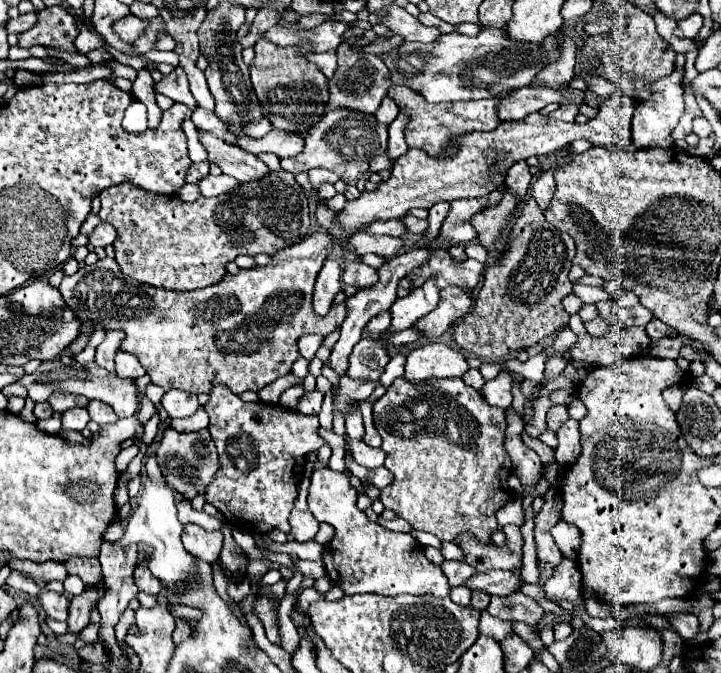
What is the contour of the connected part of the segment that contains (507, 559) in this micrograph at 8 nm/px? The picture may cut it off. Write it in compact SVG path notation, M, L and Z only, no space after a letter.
M505 525L503 527L507 545L495 547L493 543L481 545L475 541L475 537L461 537L457 541L459 547L465 551L465 561L473 565L477 571L491 571L491 569L519 569L521 567L521 547L523 547L523 537L517 525Z

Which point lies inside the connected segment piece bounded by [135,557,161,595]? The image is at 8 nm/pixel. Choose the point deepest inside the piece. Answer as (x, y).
(145, 581)

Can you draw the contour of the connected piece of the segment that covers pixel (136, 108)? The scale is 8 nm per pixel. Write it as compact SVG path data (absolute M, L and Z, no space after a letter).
M140 101L133 102L127 111L122 126L128 132L143 132L148 129L147 107Z

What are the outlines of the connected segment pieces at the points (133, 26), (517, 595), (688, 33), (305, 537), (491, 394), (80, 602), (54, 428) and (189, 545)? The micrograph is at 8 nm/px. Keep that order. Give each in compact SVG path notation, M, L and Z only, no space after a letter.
M127 15L113 23L113 31L119 35L119 39L129 43L135 43L145 33L147 27L149 27L149 19L141 19L135 15Z
M513 591L507 597L491 597L487 611L493 617L505 621L523 621L527 625L537 625L543 615L543 609L537 605L537 601L523 595L521 591Z
M693 13L693 15L685 17L685 19L681 19L681 21L677 23L677 37L693 39L693 37L699 33L699 29L703 27L703 21L705 21L705 19L703 19L699 13Z
M305 477L299 483L299 495L295 499L295 507L289 515L289 525L291 525L291 535L295 537L295 541L313 541L319 529L319 523L315 521L315 517L309 513L307 507L307 489L309 489L309 477Z
M499 373L495 379L485 381L481 395L489 405L507 409L511 405L511 377L507 373Z
M97 583L93 587L87 587L81 595L71 599L69 619L67 619L67 625L69 625L71 633L79 633L89 623L89 613L99 599L99 589L101 589L101 585Z
M49 418L46 420L38 420L37 427L49 434L58 434L61 429L61 418Z
M187 523L183 527L181 541L183 541L183 547L191 555L195 555L207 563L215 563L219 559L221 547L223 547L223 533L221 531L207 531L195 523Z

